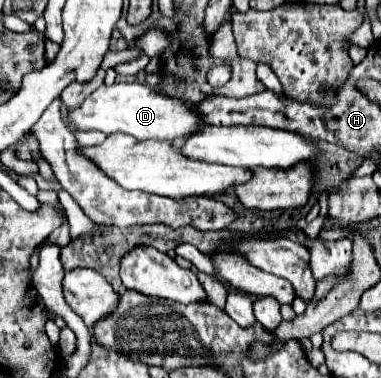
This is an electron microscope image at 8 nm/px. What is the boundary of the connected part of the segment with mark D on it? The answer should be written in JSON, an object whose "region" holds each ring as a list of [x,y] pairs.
{"region":[[[114,83],[110,87],[102,85],[92,95],[88,95],[82,105],[68,109],[66,121],[76,129],[96,129],[106,135],[120,131],[134,135],[136,139],[158,141],[174,141],[190,131],[196,131],[198,127],[198,117],[188,103],[160,95],[144,83]]]}

